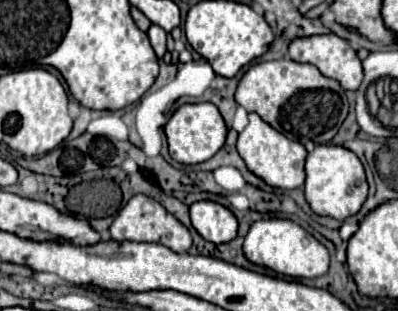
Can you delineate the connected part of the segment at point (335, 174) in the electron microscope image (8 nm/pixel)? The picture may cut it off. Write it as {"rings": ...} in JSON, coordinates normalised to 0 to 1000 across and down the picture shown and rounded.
{"rings":[[[799,466],[769,505],[769,595],[764,595],[769,646],[779,653],[784,678],[799,691],[824,691],[839,704],[864,711],[869,698],[905,678],[910,653],[925,627],[925,588],[915,563],[915,531],[869,473],[854,466]]]}

